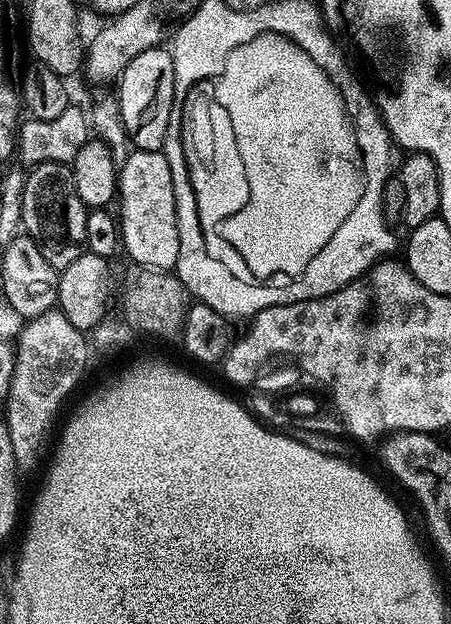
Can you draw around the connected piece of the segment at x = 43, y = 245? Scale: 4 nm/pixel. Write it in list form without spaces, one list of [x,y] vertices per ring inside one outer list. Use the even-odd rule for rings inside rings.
[[[38,163],[27,172],[22,193],[22,227],[52,267],[62,269],[85,254],[88,213],[89,208],[78,197],[69,164]]]

